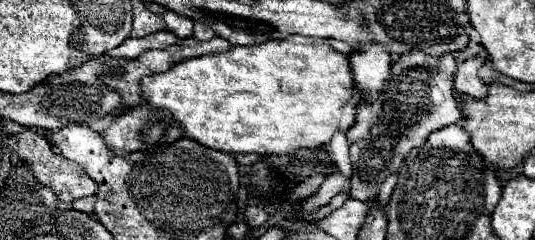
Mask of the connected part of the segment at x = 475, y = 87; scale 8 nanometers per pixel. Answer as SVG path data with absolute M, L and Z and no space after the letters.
M469 58L463 64L459 64L459 70L455 74L455 88L457 92L463 92L471 98L483 98L487 96L487 84L477 76L477 70L483 66L483 58Z

